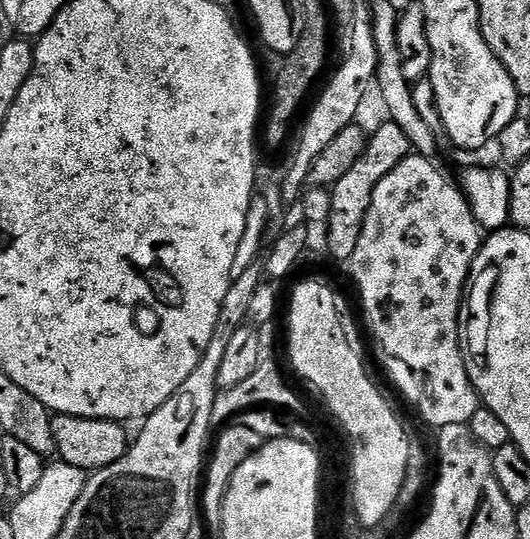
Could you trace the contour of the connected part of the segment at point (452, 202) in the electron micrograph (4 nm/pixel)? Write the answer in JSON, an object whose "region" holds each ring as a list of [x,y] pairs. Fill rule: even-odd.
{"region":[[[411,154],[409,156],[405,156],[400,162],[400,166],[396,166],[396,170],[392,170],[387,176],[384,178],[380,178],[380,186],[376,186],[376,190],[372,194],[372,206],[368,206],[368,218],[364,218],[364,230],[360,230],[360,242],[356,242],[356,250],[352,255],[350,255],[348,261],[348,267],[350,267],[350,276],[354,279],[354,284],[358,287],[358,292],[362,295],[362,308],[366,311],[366,324],[370,327],[370,332],[372,335],[378,339],[378,344],[383,348],[384,351],[387,352],[388,355],[391,356],[392,359],[395,360],[396,363],[399,364],[400,367],[403,368],[404,371],[398,376],[398,388],[400,391],[406,395],[406,400],[411,404],[412,407],[415,408],[416,411],[419,412],[420,415],[423,416],[424,419],[427,420],[428,423],[431,424],[434,428],[454,428],[457,424],[462,424],[462,426],[469,425],[470,419],[472,418],[472,414],[476,414],[476,410],[480,407],[480,401],[478,399],[478,391],[474,388],[474,383],[470,381],[470,375],[468,374],[468,370],[466,369],[466,361],[467,357],[464,355],[464,336],[460,331],[460,317],[464,312],[464,297],[468,291],[468,281],[470,279],[470,268],[474,265],[474,259],[476,258],[476,254],[482,248],[484,243],[484,229],[476,222],[476,218],[472,214],[472,210],[470,209],[470,203],[466,201],[466,195],[462,193],[461,187],[457,183],[454,184],[449,180],[448,177],[445,176],[444,173],[441,172],[440,169],[434,165],[435,161],[428,156],[419,156],[417,154]]]}

